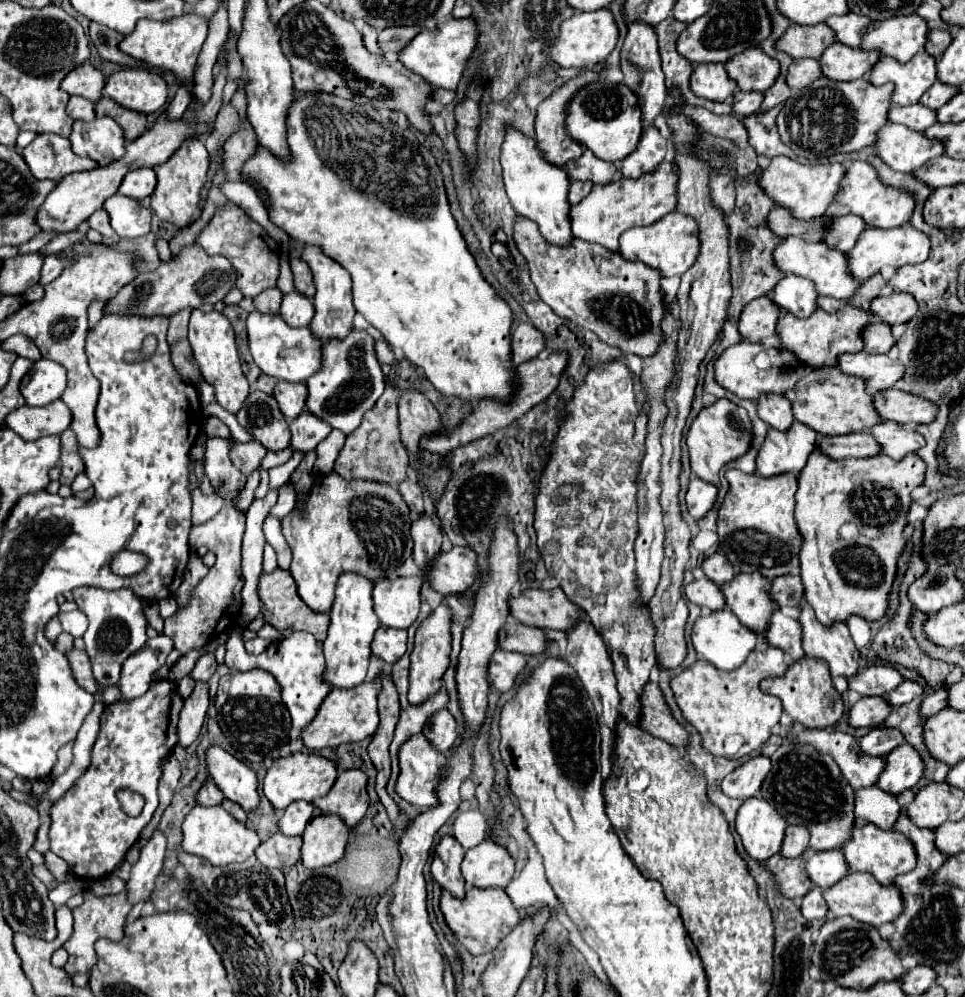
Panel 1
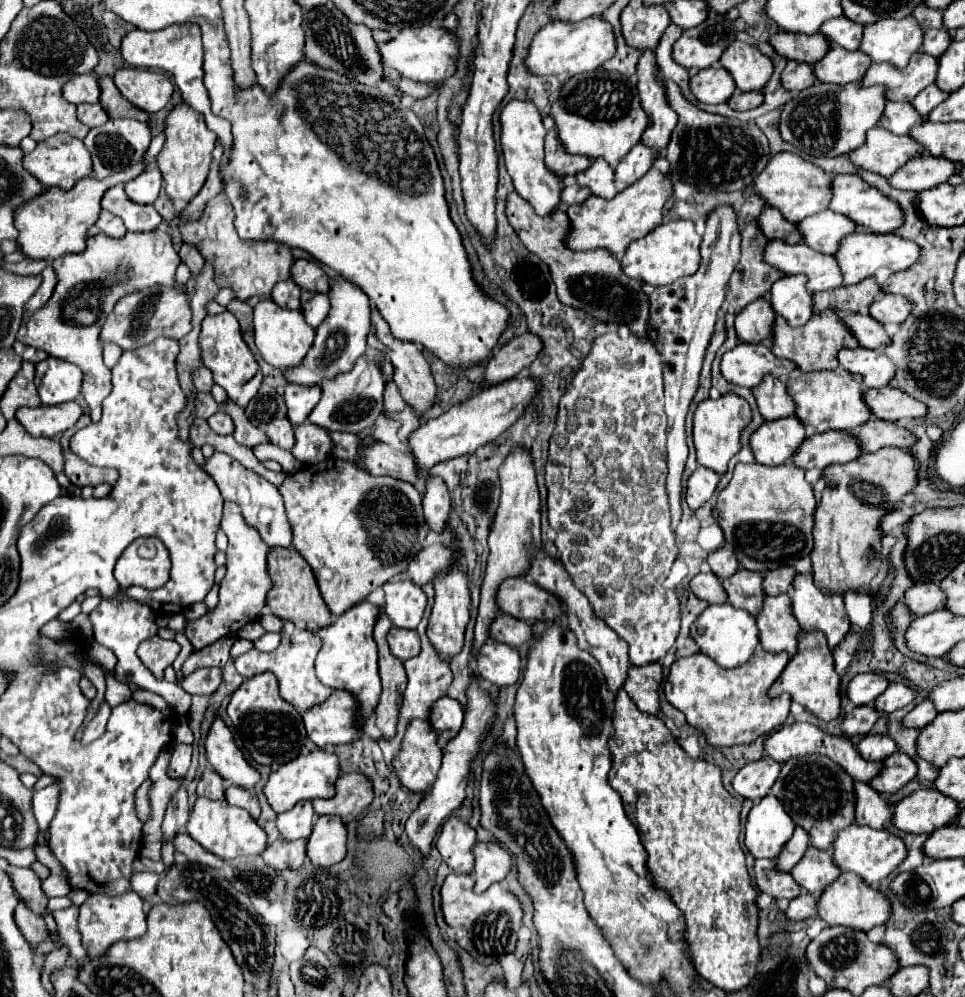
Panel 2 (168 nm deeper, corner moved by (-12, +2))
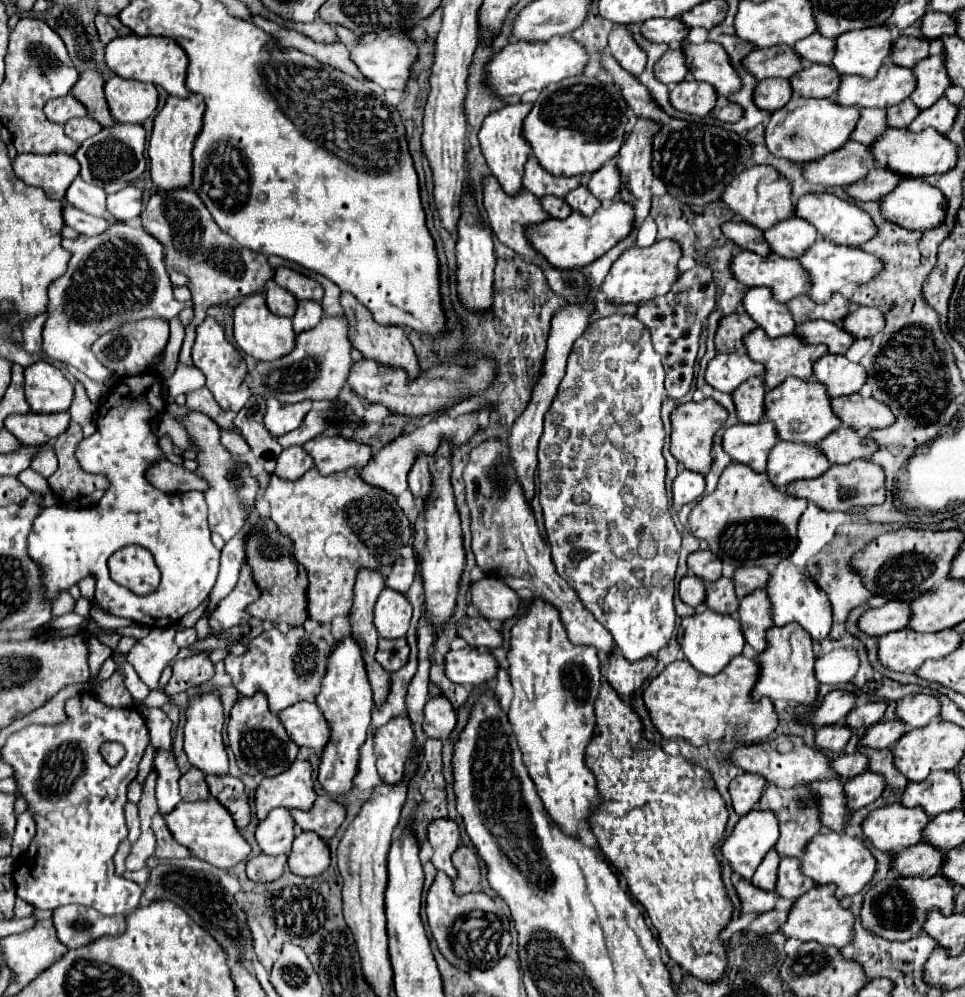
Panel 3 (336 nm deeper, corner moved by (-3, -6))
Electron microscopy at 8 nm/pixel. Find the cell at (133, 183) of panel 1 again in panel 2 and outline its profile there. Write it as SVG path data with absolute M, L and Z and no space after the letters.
M152 163L142 175L138 175L136 179L126 183L126 195L136 203L148 205L148 203L156 201L160 187L162 187L162 173L160 173L158 165Z

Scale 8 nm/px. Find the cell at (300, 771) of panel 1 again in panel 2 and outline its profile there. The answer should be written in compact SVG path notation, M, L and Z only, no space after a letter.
M316 749L316 751L310 751L308 755L298 755L296 759L292 759L292 763L284 763L276 771L272 771L270 779L264 787L264 793L266 793L272 809L276 813L284 813L284 811L292 809L298 801L304 801L304 799L314 799L314 797L330 799L332 795L336 795L338 777L340 777L338 755Z

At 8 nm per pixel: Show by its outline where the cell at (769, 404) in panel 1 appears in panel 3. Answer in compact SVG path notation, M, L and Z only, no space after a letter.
M751 377L741 387L737 387L733 393L733 403L737 409L737 417L743 423L759 423L765 417L765 385L761 377Z

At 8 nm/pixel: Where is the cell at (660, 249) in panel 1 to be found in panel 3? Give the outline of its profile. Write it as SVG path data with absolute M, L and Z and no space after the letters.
M663 239L663 241L655 241L651 247L639 249L639 247L631 247L627 249L611 267L611 271L605 277L603 283L603 293L607 303L613 305L627 305L627 303L643 303L643 301L651 301L659 295L665 295L671 285L677 279L677 261L681 257L681 247L675 241Z

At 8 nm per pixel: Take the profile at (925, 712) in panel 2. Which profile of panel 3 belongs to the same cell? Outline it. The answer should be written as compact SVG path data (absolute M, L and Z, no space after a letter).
M879 721L875 727L869 727L865 735L859 739L859 747L871 747L871 749L891 749L893 743L907 731L909 727L903 725L903 721Z

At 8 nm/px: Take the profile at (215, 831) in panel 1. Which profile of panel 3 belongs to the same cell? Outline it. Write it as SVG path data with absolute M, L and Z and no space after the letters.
M209 797L205 801L179 801L179 807L175 807L175 811L169 811L163 819L171 835L183 847L187 847L193 857L203 859L219 869L229 869L239 861L245 861L251 853L251 847L235 827L231 813L215 797Z

